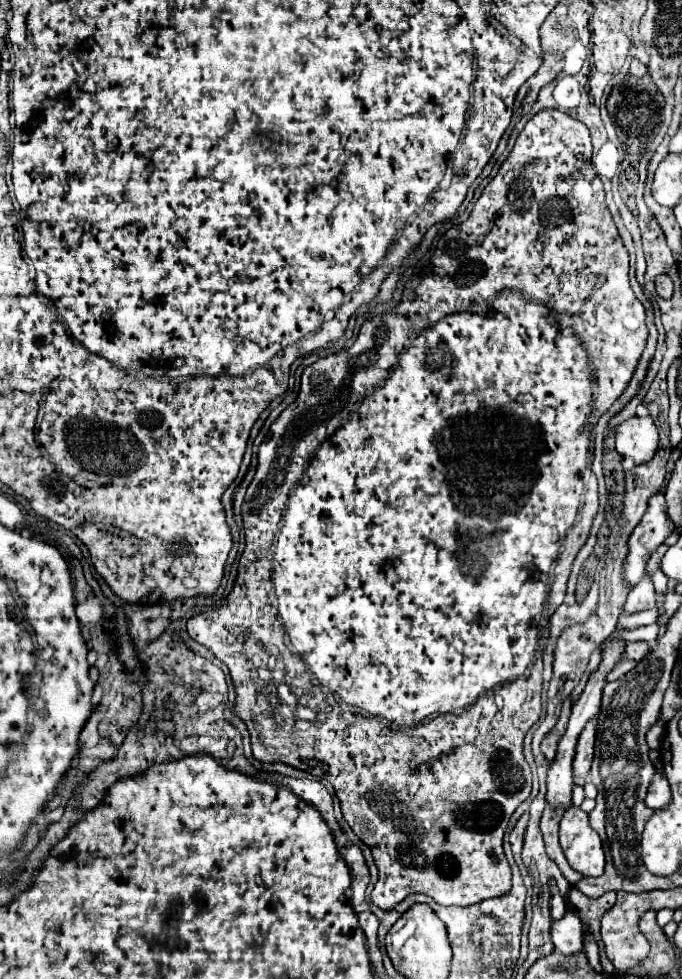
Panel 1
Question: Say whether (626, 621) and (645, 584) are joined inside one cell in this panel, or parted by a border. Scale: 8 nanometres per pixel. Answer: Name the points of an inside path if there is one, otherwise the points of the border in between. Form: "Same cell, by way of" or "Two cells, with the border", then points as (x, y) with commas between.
Two cells, with the border (623, 612), (625, 614), (634, 614), (658, 607)

